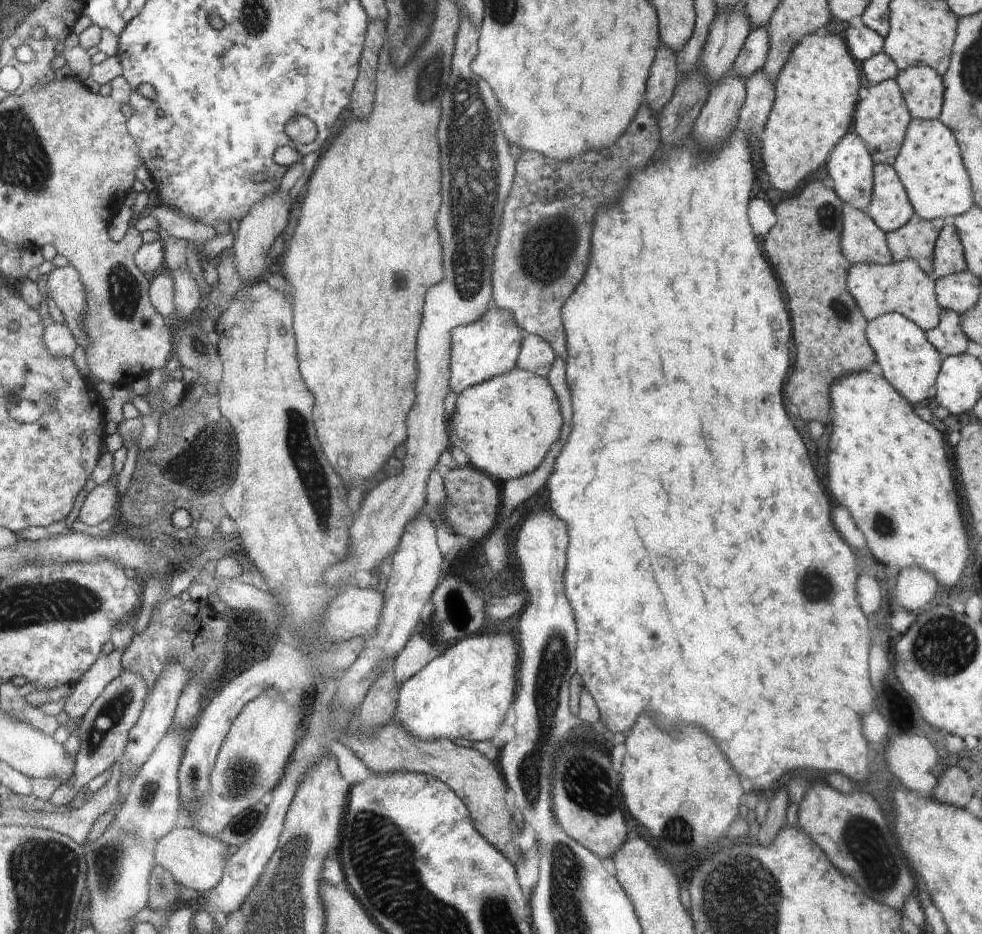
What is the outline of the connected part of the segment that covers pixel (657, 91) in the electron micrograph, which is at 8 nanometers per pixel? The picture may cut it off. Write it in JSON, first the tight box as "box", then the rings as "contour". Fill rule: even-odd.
{"box":[644,44,678,112],"contour":[[[663,44],[662,48],[657,50],[644,96],[646,104],[654,112],[658,112],[674,94],[678,83],[676,61],[677,53],[670,47]]]}

